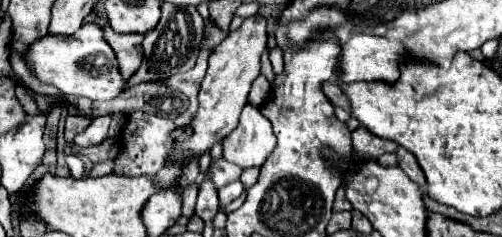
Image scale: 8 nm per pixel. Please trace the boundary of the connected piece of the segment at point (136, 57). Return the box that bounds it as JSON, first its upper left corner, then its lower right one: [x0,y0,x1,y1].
[105,25,143,79]

